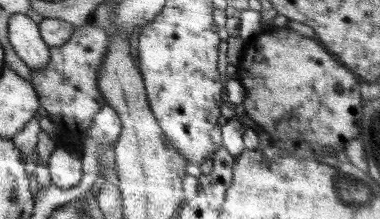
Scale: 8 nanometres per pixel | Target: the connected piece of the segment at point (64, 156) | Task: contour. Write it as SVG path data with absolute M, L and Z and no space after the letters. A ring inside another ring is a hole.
M58 148L48 159L51 183L62 190L73 188L83 176L81 158L68 148Z

